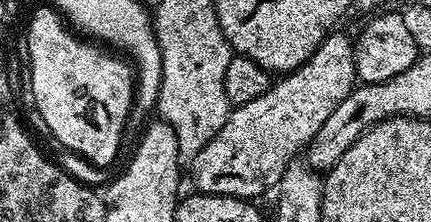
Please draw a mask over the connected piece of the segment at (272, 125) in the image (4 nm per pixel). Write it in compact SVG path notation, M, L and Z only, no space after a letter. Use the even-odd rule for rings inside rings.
M333 31L324 37L324 41L314 50L314 54L300 68L281 75L280 80L266 90L266 94L258 94L254 102L237 104L229 111L226 122L202 150L195 153L192 164L192 180L196 183L195 191L209 196L239 196L241 200L251 201L252 196L260 196L267 188L275 189L289 164L297 159L296 154L307 149L308 143L322 130L322 122L334 114L334 110L342 103L352 89L357 87L356 57L354 44L340 33Z

